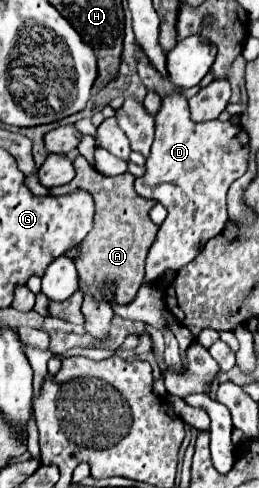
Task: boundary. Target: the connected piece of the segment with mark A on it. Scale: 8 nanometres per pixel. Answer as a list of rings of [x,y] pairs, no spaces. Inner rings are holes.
[[[78,156],[74,160],[74,168],[76,168],[74,180],[50,189],[50,194],[60,196],[74,192],[78,188],[86,188],[96,202],[94,228],[78,244],[78,256],[74,258],[74,266],[78,270],[78,286],[84,294],[90,294],[94,300],[106,302],[104,288],[108,282],[114,282],[116,284],[114,302],[130,304],[144,282],[144,262],[148,246],[152,244],[152,238],[156,238],[158,226],[150,220],[148,214],[156,202],[136,194],[134,176],[130,172],[118,176],[104,176],[84,156]]]

